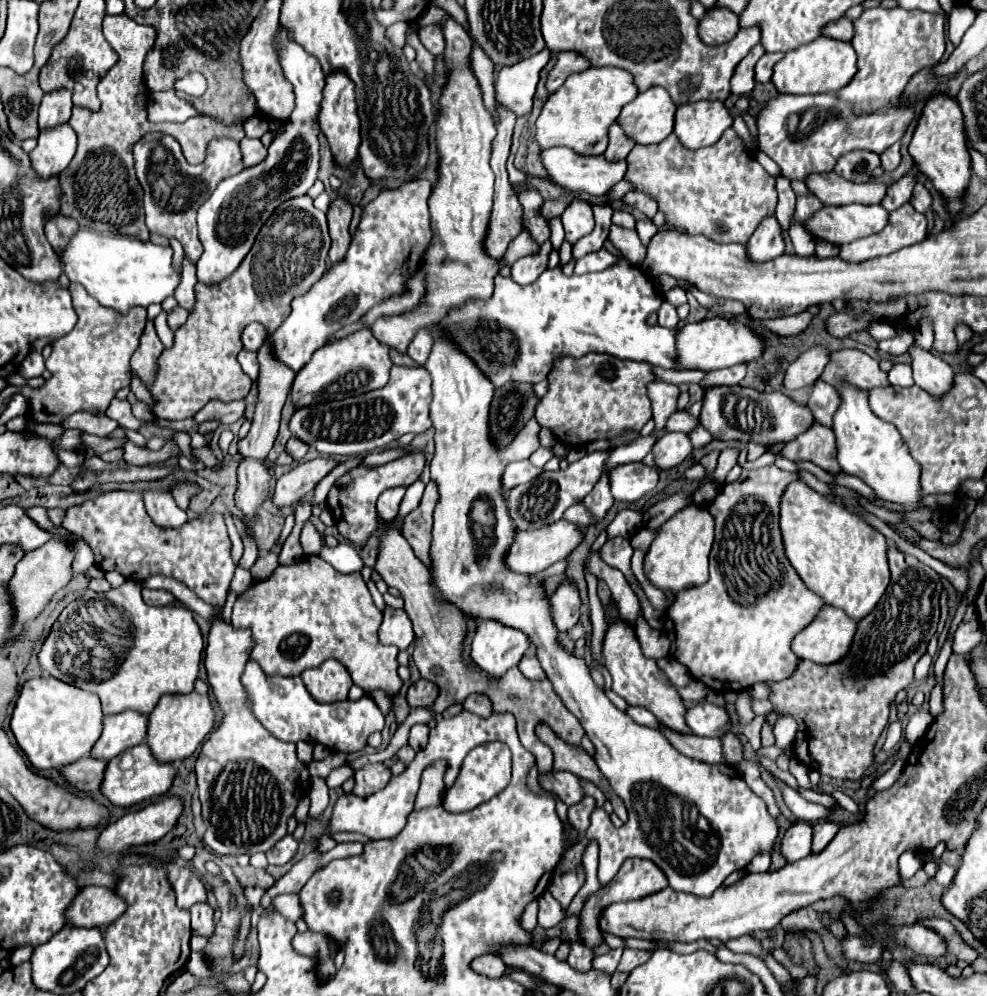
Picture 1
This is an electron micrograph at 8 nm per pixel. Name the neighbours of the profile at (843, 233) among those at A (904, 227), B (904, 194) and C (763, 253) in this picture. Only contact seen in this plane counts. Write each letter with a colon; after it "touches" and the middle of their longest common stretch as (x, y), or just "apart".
A: touches (870, 234)
B: touches (884, 208)
C: apart

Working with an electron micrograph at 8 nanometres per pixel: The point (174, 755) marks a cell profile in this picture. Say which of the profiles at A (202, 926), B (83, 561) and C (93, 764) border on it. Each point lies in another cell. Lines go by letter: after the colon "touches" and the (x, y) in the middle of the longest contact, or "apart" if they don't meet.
A: apart
B: apart
C: apart

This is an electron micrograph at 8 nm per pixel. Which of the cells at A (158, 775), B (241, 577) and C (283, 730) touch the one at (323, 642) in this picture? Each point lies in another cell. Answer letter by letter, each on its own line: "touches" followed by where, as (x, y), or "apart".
A: apart
B: touches (247, 589)
C: touches (270, 674)

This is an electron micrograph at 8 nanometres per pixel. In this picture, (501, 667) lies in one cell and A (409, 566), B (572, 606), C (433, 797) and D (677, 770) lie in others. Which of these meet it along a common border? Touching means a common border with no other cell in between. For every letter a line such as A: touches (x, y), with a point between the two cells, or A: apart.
A: touches (490, 672)
B: apart
C: apart
D: touches (508, 627)

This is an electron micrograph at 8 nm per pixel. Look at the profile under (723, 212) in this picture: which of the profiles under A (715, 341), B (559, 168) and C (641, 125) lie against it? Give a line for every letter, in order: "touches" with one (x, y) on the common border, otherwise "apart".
A: apart
B: touches (626, 169)
C: touches (655, 143)

